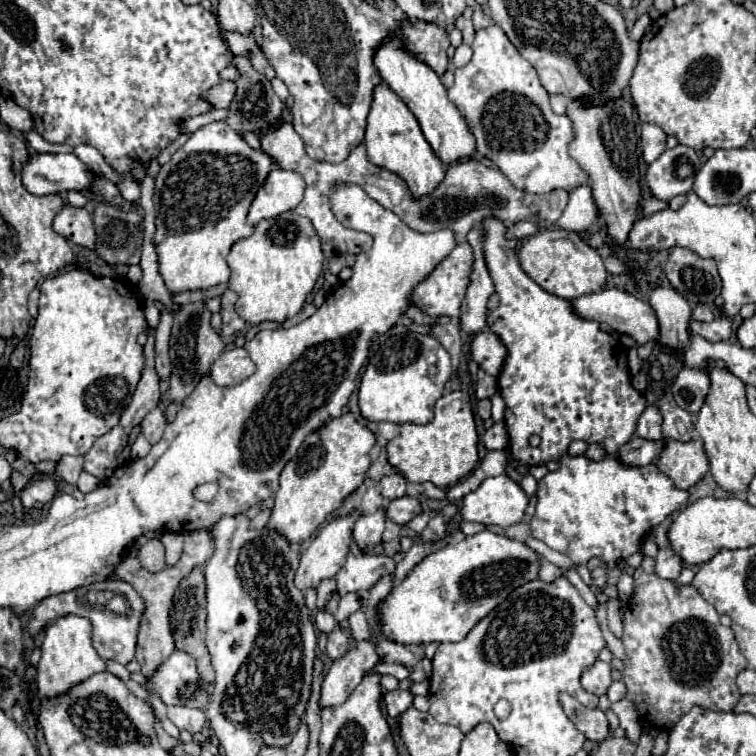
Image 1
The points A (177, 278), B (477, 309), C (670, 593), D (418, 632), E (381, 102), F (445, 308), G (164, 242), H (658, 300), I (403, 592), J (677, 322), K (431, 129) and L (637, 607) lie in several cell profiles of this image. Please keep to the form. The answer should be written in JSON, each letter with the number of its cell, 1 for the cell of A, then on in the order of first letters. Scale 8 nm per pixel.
{"A":1,"B":2,"C":3,"D":4,"E":5,"F":6,"G":1,"H":7,"I":4,"J":7,"K":8,"L":3}

